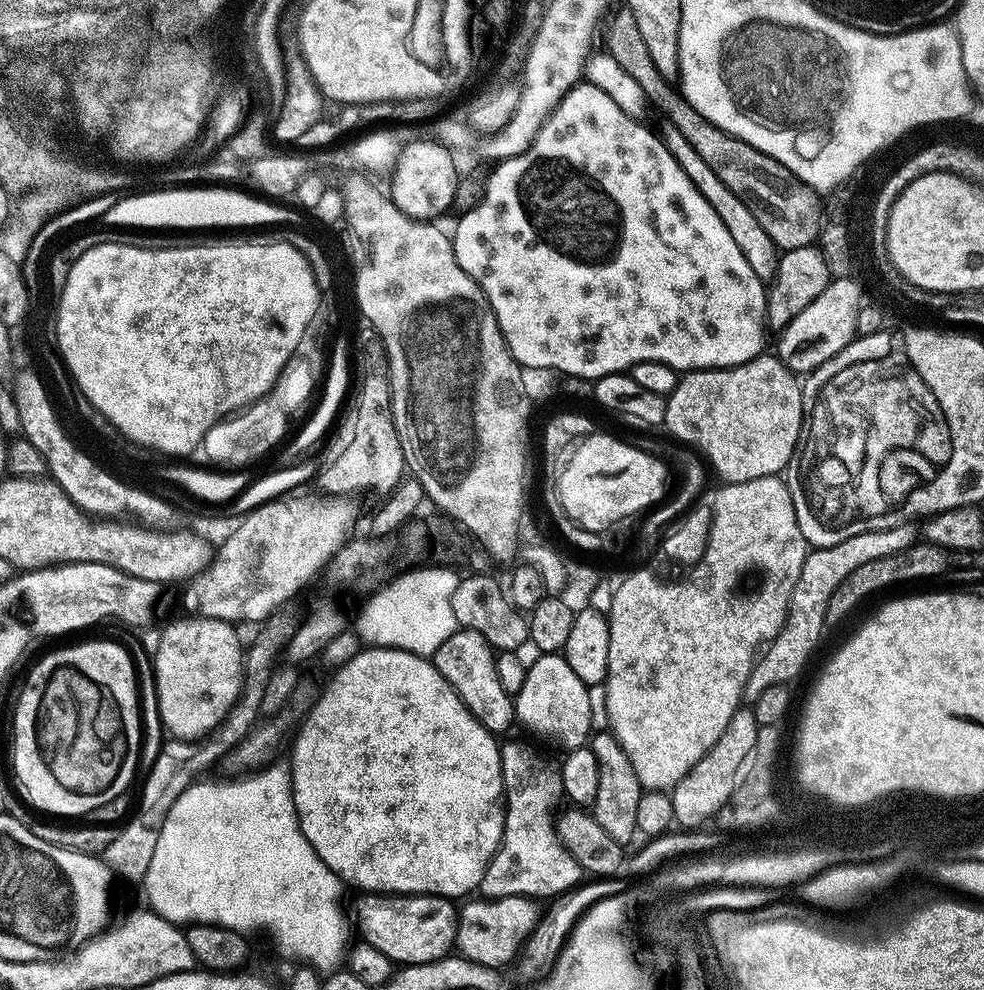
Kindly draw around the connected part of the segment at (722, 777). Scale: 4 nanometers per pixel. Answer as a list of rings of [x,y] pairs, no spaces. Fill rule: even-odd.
[[[740,707],[734,718],[730,718],[726,730],[722,730],[718,742],[714,742],[714,746],[710,746],[710,750],[706,750],[706,754],[702,754],[702,758],[698,758],[692,769],[670,790],[674,802],[674,818],[681,829],[703,829],[726,806],[734,790],[738,765],[757,741],[760,726],[751,707]]]

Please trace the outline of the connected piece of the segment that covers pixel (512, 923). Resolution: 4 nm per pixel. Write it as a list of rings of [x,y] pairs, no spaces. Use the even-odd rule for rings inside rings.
[[[507,896],[497,900],[472,899],[458,912],[460,926],[456,931],[455,947],[459,955],[473,964],[497,970],[503,969],[503,964],[511,965],[519,957],[521,949],[541,920],[542,908],[539,908],[537,901],[530,896]]]

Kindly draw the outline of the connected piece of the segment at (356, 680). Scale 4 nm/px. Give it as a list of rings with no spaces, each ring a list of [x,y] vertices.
[[[365,647],[350,662],[335,669],[332,681],[319,689],[319,696],[312,708],[305,713],[295,729],[296,741],[292,744],[292,797],[294,810],[306,842],[314,846],[318,858],[334,870],[345,885],[353,884],[364,894],[403,894],[406,896],[456,896],[467,897],[479,889],[482,878],[500,848],[500,839],[504,833],[504,779],[500,761],[500,744],[497,737],[466,710],[462,698],[438,674],[431,659],[407,652],[406,650],[385,647]]]

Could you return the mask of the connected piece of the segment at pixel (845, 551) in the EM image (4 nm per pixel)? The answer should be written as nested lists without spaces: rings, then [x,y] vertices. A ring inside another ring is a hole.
[[[909,522],[894,526],[890,530],[854,534],[854,538],[846,538],[846,542],[838,542],[834,546],[812,548],[806,562],[802,562],[802,574],[798,574],[798,582],[792,591],[788,603],[788,616],[784,619],[782,630],[763,649],[762,655],[752,665],[750,678],[746,678],[743,703],[750,706],[758,702],[758,694],[762,694],[762,690],[792,682],[792,679],[807,666],[808,659],[815,654],[816,647],[820,644],[830,598],[845,578],[854,574],[858,566],[874,562],[874,558],[886,558],[890,554],[898,554],[911,544],[917,543],[917,540],[917,525]]]

